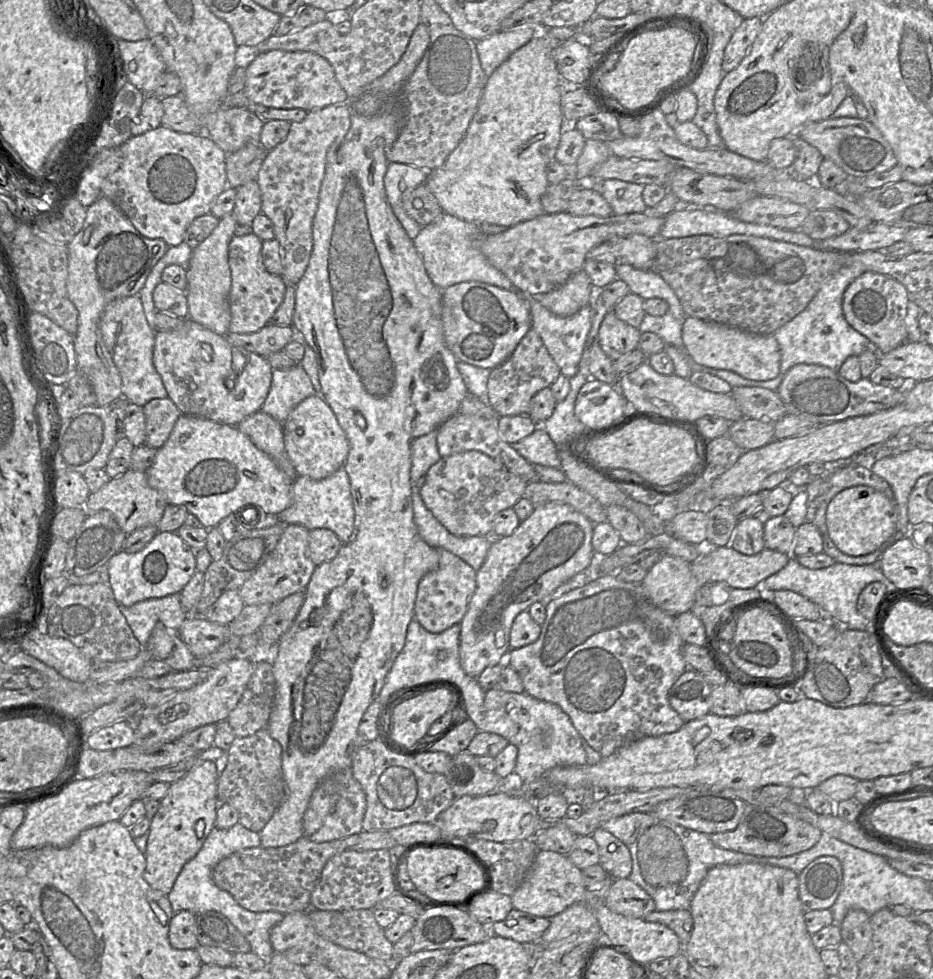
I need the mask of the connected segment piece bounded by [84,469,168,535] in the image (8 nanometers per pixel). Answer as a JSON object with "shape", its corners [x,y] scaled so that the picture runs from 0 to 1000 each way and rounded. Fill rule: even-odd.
{"shape":[[[138,479],[133,484],[118,489],[105,502],[96,504],[90,518],[93,524],[117,523],[130,540],[138,546],[151,538],[168,537],[179,516],[175,505],[160,495],[155,481]]]}

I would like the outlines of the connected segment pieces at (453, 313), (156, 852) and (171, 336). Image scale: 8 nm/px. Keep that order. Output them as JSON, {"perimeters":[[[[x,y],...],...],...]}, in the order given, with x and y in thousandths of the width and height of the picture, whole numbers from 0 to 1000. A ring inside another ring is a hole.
{"perimeters":[[[[501,287],[474,298],[475,342],[491,369],[528,377],[541,370],[569,335],[567,304],[552,296]]],[[[214,769],[214,777],[197,794],[182,801],[162,838],[155,869],[155,900],[165,908],[180,914],[196,885],[215,867],[230,844],[235,822],[234,791],[230,776]]],[[[198,325],[196,334],[190,337],[166,340],[164,372],[173,384],[179,406],[195,423],[249,435],[280,419],[289,398],[293,380],[284,365],[250,352],[243,347],[242,342],[233,341],[204,325]]]]}

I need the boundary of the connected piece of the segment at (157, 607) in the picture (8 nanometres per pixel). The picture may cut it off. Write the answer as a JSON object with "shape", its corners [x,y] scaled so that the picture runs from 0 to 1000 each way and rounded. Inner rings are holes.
{"shape":[[[193,606],[149,614],[141,619],[128,619],[136,637],[152,661],[156,661],[168,636],[191,645],[203,626],[196,621]]]}

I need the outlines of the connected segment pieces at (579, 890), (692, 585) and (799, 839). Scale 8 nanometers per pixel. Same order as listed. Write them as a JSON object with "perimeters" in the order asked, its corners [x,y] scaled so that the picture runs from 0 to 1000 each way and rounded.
{"perimeters":[[[[577,868],[573,878],[558,904],[548,914],[550,927],[561,932],[591,938],[625,918],[629,906],[624,889],[608,873]]],[[[711,566],[708,571],[695,583],[687,594],[692,607],[700,616],[721,629],[740,624],[749,594],[742,586],[741,575],[717,566]]],[[[801,821],[787,848],[760,853],[762,859],[776,867],[810,874],[848,874],[870,866],[880,856],[881,849],[870,842],[840,830],[830,823]]]]}

